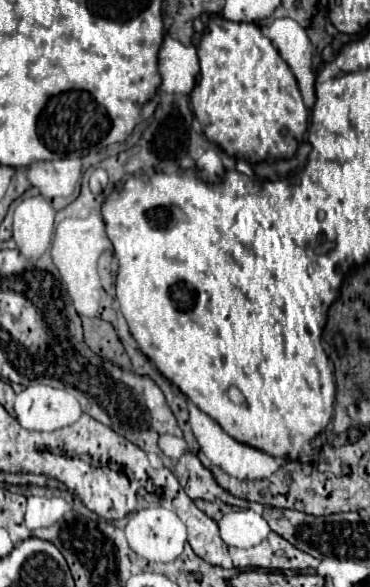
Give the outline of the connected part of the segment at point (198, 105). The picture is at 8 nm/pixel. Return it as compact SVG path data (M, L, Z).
M211 16L207 24L209 32L201 36L197 44L197 54L201 62L201 80L191 92L193 112L203 128L203 134L213 144L221 146L233 158L243 158L249 164L259 164L267 158L293 158L303 136L307 132L309 112L303 106L303 98L291 68L283 62L279 52L273 48L271 40L263 36L257 24L227 22L221 16Z

